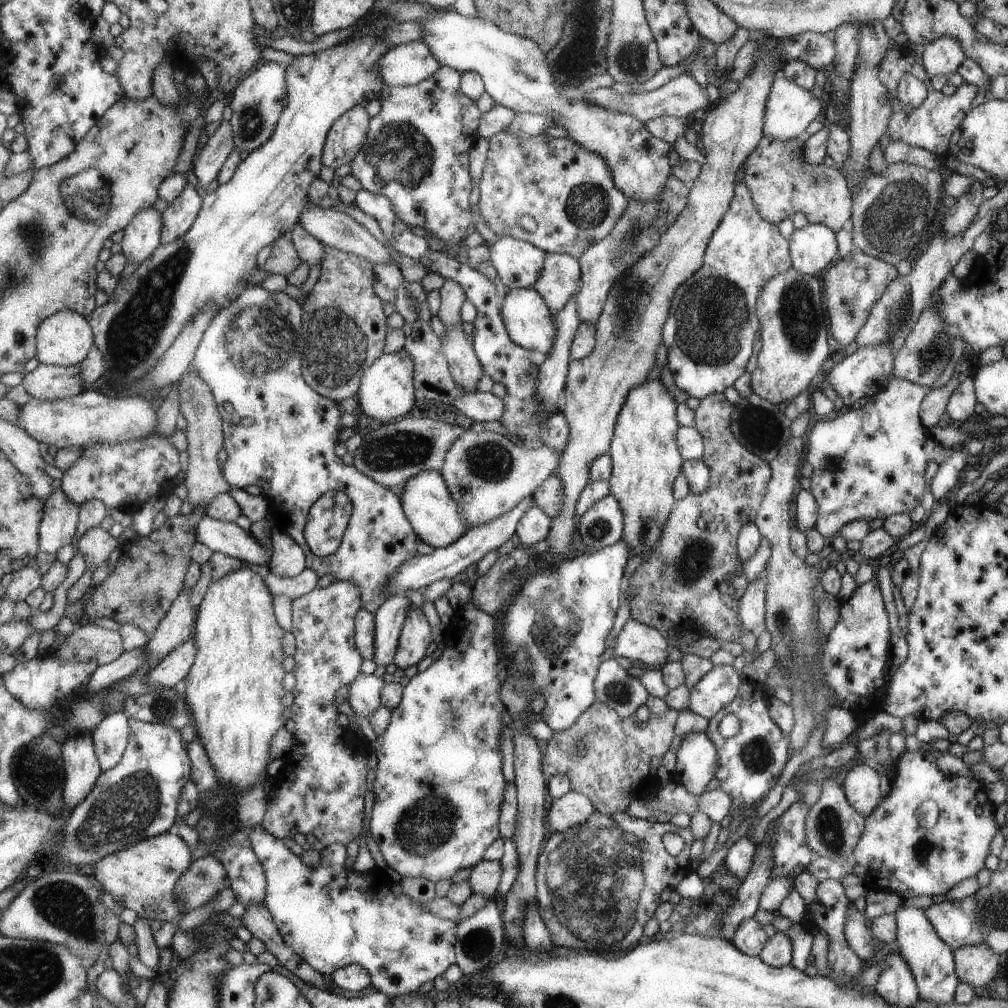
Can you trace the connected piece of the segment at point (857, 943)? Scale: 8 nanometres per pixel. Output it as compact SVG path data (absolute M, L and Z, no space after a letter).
M849 904L845 911L843 924L844 939L864 964L875 953L868 921L862 912Z

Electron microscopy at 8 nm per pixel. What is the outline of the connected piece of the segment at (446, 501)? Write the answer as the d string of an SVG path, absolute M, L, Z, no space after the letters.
M437 469L418 472L402 484L402 511L409 520L416 538L430 547L443 548L457 540L466 530L466 520L453 500L442 473Z

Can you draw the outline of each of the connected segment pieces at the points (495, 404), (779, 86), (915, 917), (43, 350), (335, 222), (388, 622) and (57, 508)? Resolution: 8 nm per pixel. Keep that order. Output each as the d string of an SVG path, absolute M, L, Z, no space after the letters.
M477 390L461 394L452 400L451 405L473 421L497 421L504 407L502 399L490 391L483 393Z
M778 74L773 80L769 96L766 100L765 114L762 134L771 141L785 141L789 139L801 138L807 124L819 114L821 104L819 99L813 98L810 91L801 88L793 81Z
M899 907L894 912L897 952L914 976L918 988L918 998L935 1004L953 1003L955 987L959 982L954 971L954 953L946 942L935 932L925 910L915 907Z
M62 310L39 324L37 360L46 365L70 367L87 358L95 345L94 328L86 316L74 310Z
M311 203L307 204L307 208L299 216L297 224L315 240L331 248L335 248L337 251L353 253L370 261L371 264L392 261L389 252L387 252L383 244L379 243L363 225L357 223L347 214L335 211L332 207L323 209Z
M404 594L391 595L374 613L374 639L371 660L376 666L393 662L398 636L411 603Z
M62 488L54 490L44 506L37 562L53 564L57 560L57 552L77 536L79 519L80 506Z

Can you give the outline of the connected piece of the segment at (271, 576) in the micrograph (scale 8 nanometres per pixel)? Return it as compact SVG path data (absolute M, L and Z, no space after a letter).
M305 568L294 577L289 578L269 572L266 576L263 576L263 580L273 596L282 594L292 601L313 589L317 576L311 569Z

